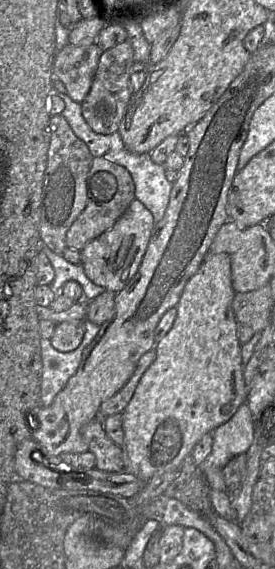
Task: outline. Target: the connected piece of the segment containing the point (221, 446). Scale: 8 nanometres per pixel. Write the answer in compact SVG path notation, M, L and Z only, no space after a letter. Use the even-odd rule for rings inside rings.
M244 402L230 420L212 431L210 454L197 466L205 473L210 468L223 468L233 457L246 453L254 439L255 422L250 407Z

